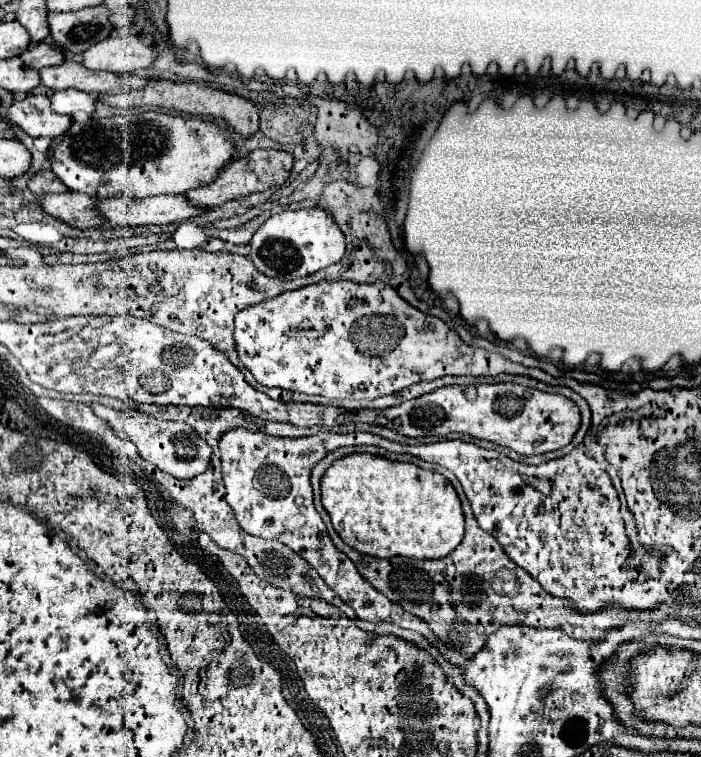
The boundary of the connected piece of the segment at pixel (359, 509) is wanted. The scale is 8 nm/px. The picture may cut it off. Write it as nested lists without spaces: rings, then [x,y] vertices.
[[[351,453],[337,459],[321,479],[321,501],[331,517],[339,537],[353,549],[373,557],[415,557],[443,559],[463,539],[463,511],[453,485],[435,471],[415,467],[413,463],[395,463],[369,453]]]

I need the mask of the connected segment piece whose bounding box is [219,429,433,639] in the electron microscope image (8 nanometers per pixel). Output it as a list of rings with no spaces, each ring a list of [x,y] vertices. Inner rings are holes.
[[[231,429],[219,439],[221,451],[221,475],[227,489],[227,503],[231,505],[235,519],[249,535],[263,539],[277,539],[299,553],[319,577],[357,613],[359,619],[381,623],[393,621],[403,629],[411,629],[431,639],[433,631],[429,623],[407,613],[401,605],[389,601],[369,581],[365,581],[353,561],[341,553],[329,539],[327,527],[313,507],[313,491],[309,483],[311,469],[325,457],[327,451],[335,451],[345,445],[377,445],[373,433],[317,433],[311,437],[271,437],[253,433],[247,429]]]

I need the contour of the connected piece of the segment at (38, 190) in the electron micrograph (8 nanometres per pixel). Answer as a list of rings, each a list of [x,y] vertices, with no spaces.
[[[43,163],[43,169],[37,171],[37,173],[29,179],[27,187],[29,187],[29,191],[31,191],[33,195],[65,193],[65,191],[67,191],[67,187],[65,187],[57,177],[55,177],[55,173],[53,173],[45,163]]]

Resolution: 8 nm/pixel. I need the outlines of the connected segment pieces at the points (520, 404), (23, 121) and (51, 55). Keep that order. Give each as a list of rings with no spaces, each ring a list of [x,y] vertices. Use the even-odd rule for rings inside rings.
[[[519,383],[477,385],[475,399],[467,397],[467,387],[441,387],[433,393],[403,401],[401,405],[381,411],[389,419],[397,419],[397,433],[407,437],[467,433],[477,439],[493,441],[521,455],[537,455],[565,447],[581,425],[579,407],[563,397],[537,391]]]
[[[27,95],[23,101],[15,101],[7,115],[29,137],[59,137],[71,127],[71,119],[53,113],[49,99],[43,95]]]
[[[29,43],[29,47],[19,55],[23,65],[29,69],[43,69],[43,67],[57,67],[63,63],[63,53],[49,43]],[[59,61],[59,63],[57,63]]]

